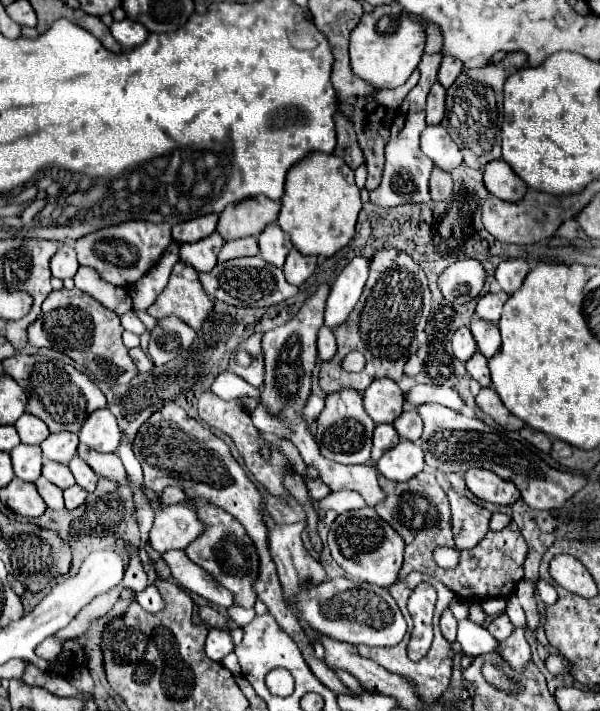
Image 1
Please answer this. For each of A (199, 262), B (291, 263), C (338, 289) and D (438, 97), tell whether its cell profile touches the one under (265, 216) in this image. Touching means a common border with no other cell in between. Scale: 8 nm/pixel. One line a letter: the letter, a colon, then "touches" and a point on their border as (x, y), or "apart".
A: touches (220, 235)
B: apart
C: apart
D: apart

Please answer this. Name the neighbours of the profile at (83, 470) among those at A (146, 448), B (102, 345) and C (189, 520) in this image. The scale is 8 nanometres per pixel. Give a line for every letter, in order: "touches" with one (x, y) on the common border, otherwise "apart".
A: apart
B: apart
C: apart

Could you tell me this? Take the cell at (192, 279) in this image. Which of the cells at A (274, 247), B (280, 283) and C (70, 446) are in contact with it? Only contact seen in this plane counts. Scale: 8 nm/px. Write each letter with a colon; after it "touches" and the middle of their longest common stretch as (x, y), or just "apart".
A: apart
B: touches (204, 288)
C: apart

